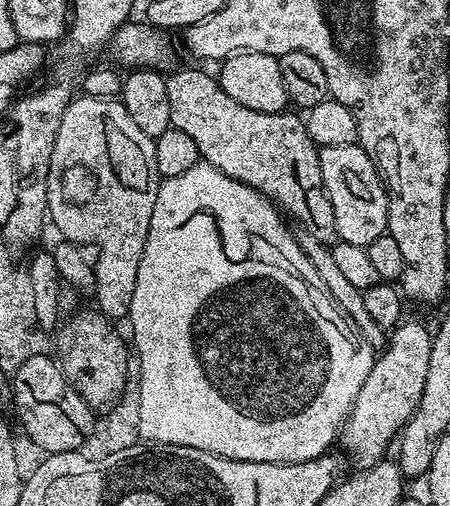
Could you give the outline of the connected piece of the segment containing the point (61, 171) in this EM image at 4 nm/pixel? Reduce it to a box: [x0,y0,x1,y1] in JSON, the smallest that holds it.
[47,96,159,320]

